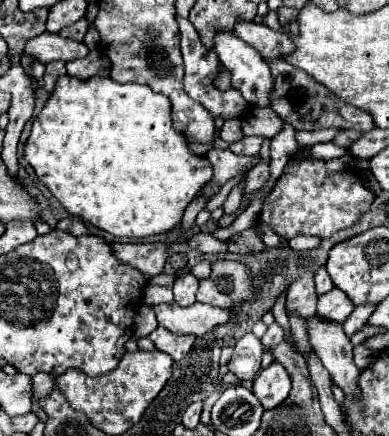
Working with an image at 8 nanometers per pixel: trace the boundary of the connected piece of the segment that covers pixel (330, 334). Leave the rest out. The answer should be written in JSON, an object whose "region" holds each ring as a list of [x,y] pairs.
{"region":[[[317,317],[307,321],[309,343],[319,355],[331,381],[351,399],[359,399],[361,369],[353,363],[353,345],[339,323],[325,323]]]}

